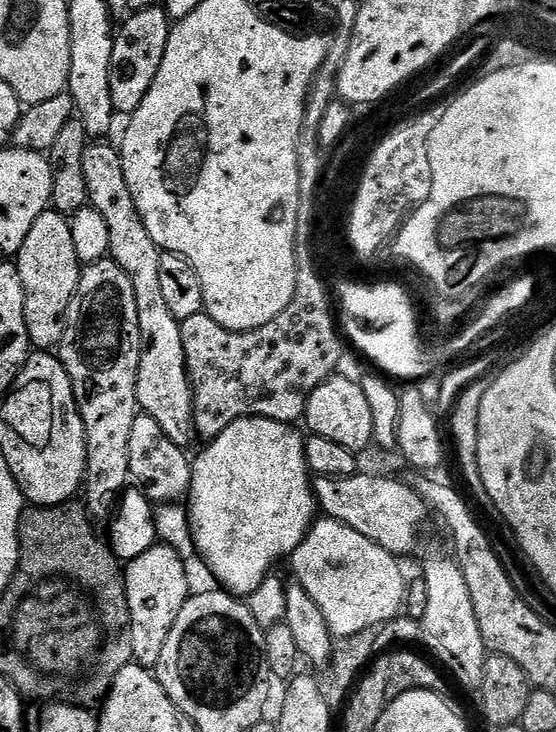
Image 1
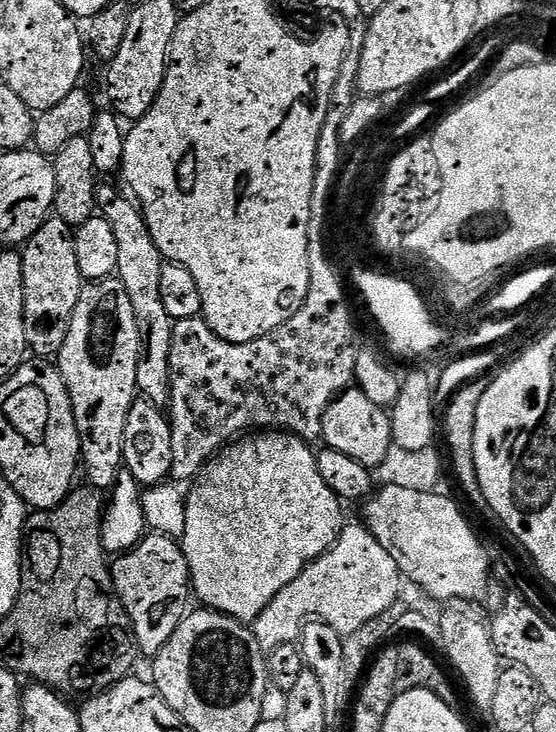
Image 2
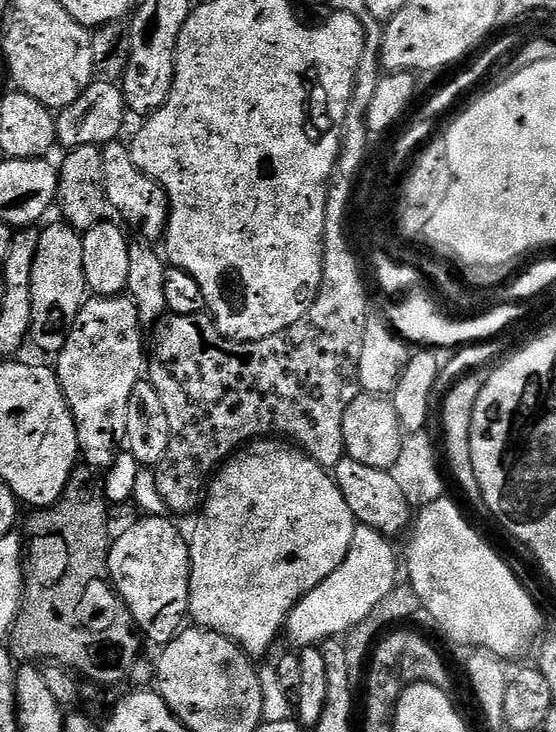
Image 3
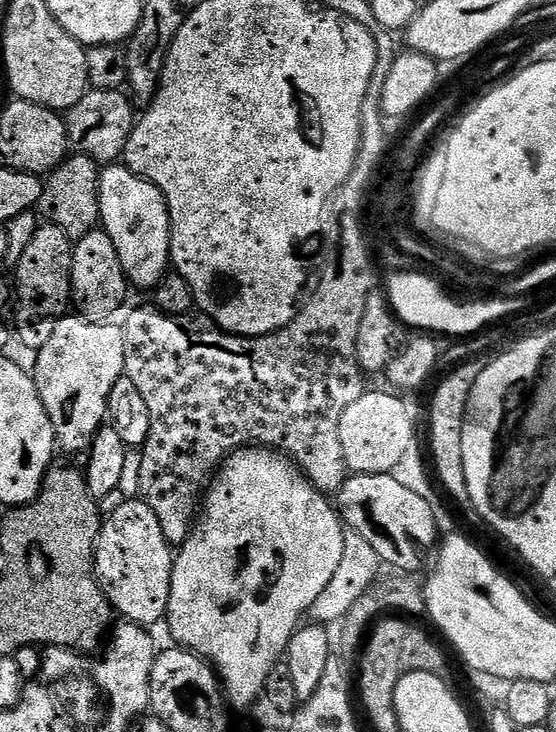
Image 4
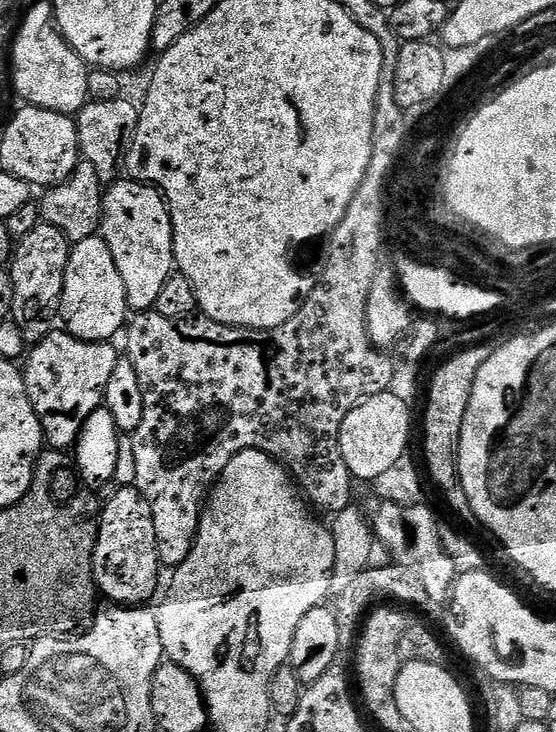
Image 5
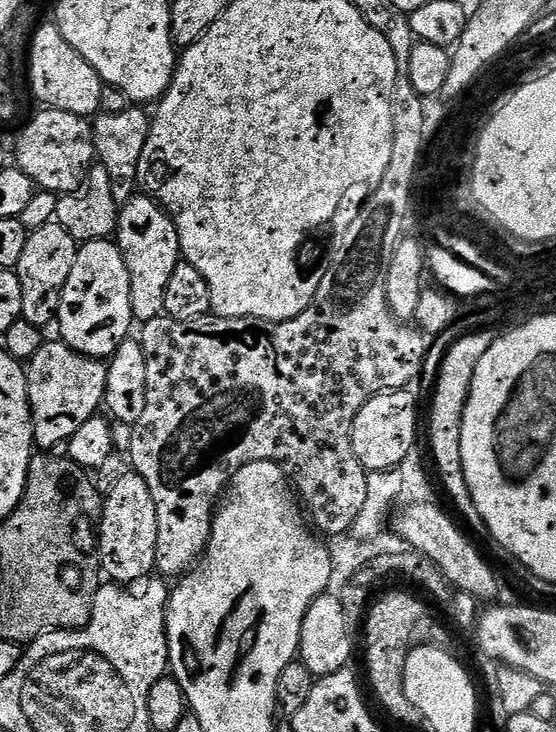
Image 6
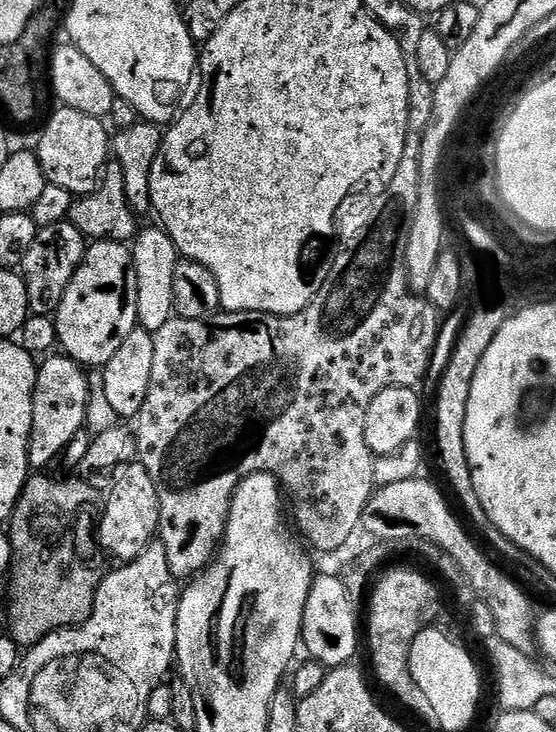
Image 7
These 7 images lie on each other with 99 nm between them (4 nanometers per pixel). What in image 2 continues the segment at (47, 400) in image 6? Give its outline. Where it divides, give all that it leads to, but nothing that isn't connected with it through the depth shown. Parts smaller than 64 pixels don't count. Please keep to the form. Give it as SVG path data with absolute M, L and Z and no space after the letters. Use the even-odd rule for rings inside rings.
M119 278L97 280L85 283L82 294L78 298L78 306L74 306L74 314L70 318L70 326L66 334L66 342L58 357L60 377L64 380L66 390L72 399L72 409L76 425L80 431L82 462L88 468L87 480L98 490L111 489L116 483L123 467L123 442L126 422L131 406L137 399L136 375L138 374L138 354L140 353L140 335L138 322L134 318L134 306Z

